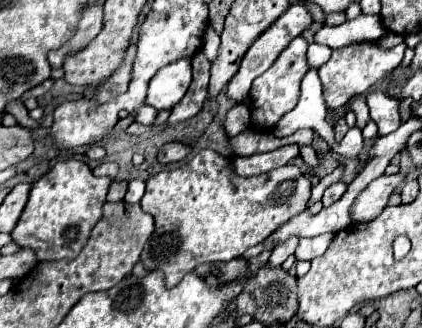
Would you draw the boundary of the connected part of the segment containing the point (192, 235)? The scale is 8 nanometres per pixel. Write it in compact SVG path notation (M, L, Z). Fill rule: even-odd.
M211 149L199 151L189 163L175 169L165 169L149 177L147 191L141 199L141 209L155 219L155 231L143 247L141 261L147 269L159 269L165 273L167 287L175 287L183 275L191 273L197 265L213 261L231 261L243 255L249 247L265 241L279 225L293 215L305 211L305 203L311 193L311 181L295 165L277 167L265 175L239 177L233 173L231 161Z

